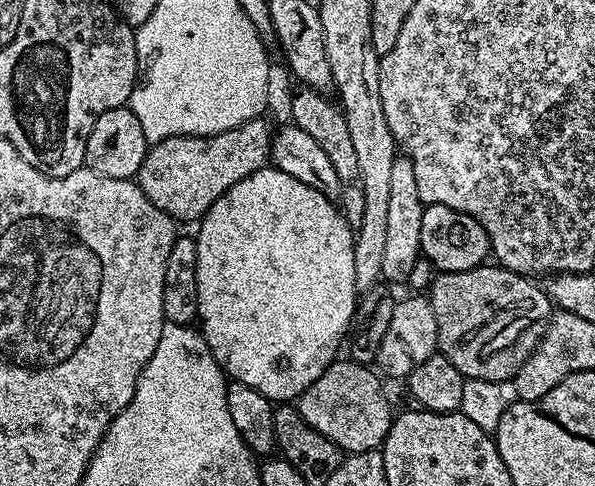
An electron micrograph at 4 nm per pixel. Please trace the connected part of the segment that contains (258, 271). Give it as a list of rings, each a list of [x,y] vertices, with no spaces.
[[[267,165],[260,168],[256,173],[252,173],[248,177],[244,177],[244,181],[236,181],[236,185],[232,185],[232,189],[228,189],[228,193],[224,193],[219,197],[214,204],[208,209],[208,213],[202,216],[200,222],[197,224],[198,235],[196,234],[196,242],[198,245],[198,252],[196,253],[196,285],[198,286],[198,318],[197,322],[200,324],[202,336],[206,339],[208,349],[212,353],[212,357],[216,357],[216,361],[222,366],[229,378],[235,383],[243,383],[252,389],[256,389],[256,393],[260,393],[264,398],[273,401],[278,405],[286,405],[291,401],[297,401],[306,389],[314,381],[316,381],[330,363],[339,358],[338,346],[347,338],[348,332],[351,330],[354,321],[354,308],[356,306],[356,296],[359,294],[358,286],[356,285],[356,257],[354,256],[354,236],[355,232],[352,230],[349,221],[346,220],[345,215],[342,214],[339,204],[327,197],[324,193],[320,193],[316,189],[312,189],[312,185],[304,185],[304,181],[296,181],[296,177],[288,177],[288,173],[284,173],[273,165]]]

